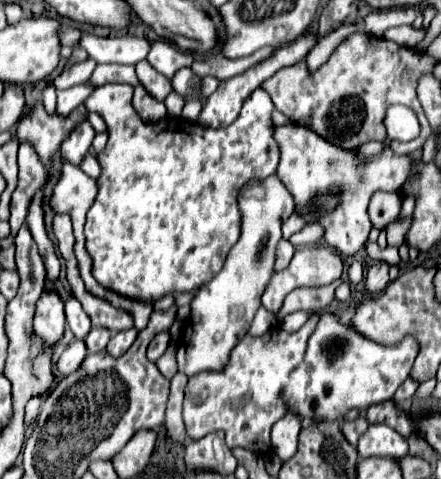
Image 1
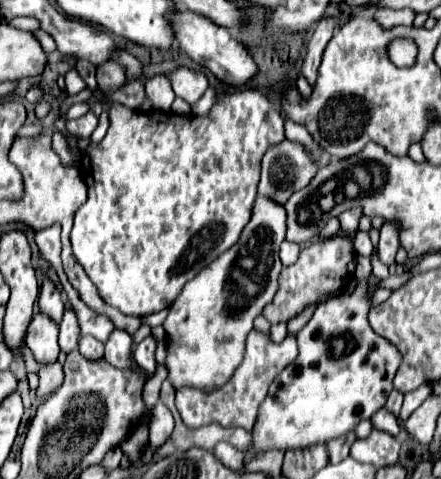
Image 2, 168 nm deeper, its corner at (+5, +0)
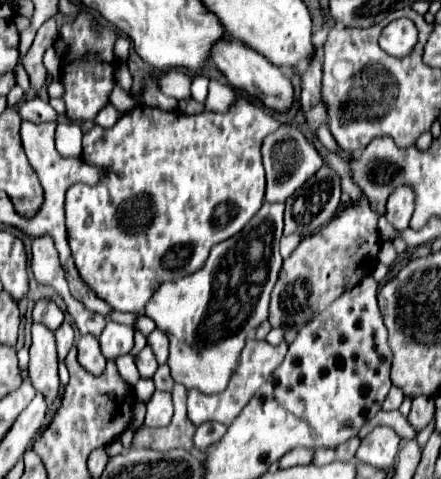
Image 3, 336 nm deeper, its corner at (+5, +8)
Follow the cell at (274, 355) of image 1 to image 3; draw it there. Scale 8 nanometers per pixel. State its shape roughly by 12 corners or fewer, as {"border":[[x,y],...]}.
{"border":[[246,338],[240,366],[216,396],[188,390],[188,418],[232,424],[280,366],[278,346]]}

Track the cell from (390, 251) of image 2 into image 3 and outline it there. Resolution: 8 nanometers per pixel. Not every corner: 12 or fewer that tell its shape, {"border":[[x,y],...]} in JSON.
{"border":[[398,186],[386,204],[386,220],[404,232],[414,212],[414,194]]}

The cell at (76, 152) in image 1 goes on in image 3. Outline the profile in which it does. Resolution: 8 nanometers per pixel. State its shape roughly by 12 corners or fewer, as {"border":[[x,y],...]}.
{"border":[[82,12],[60,30],[66,116],[94,120],[114,82],[116,32]]}

